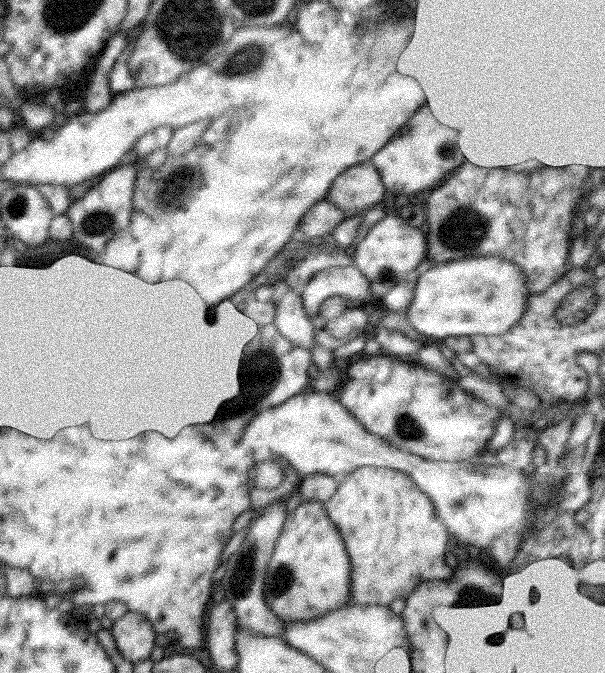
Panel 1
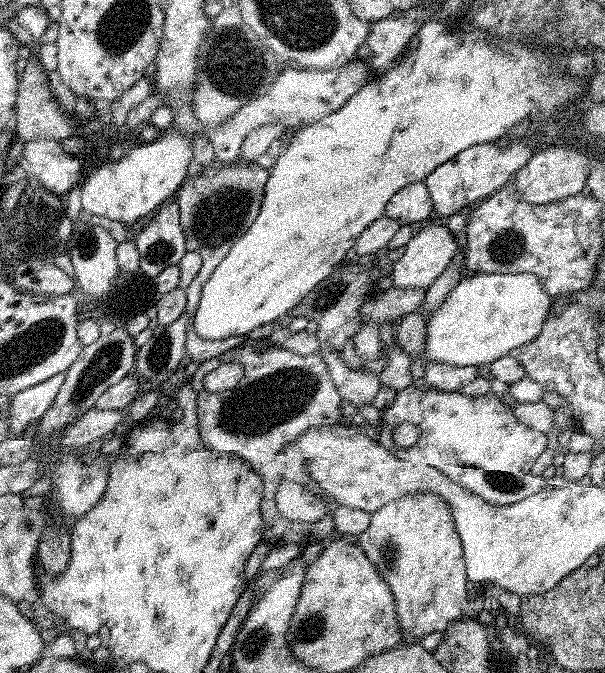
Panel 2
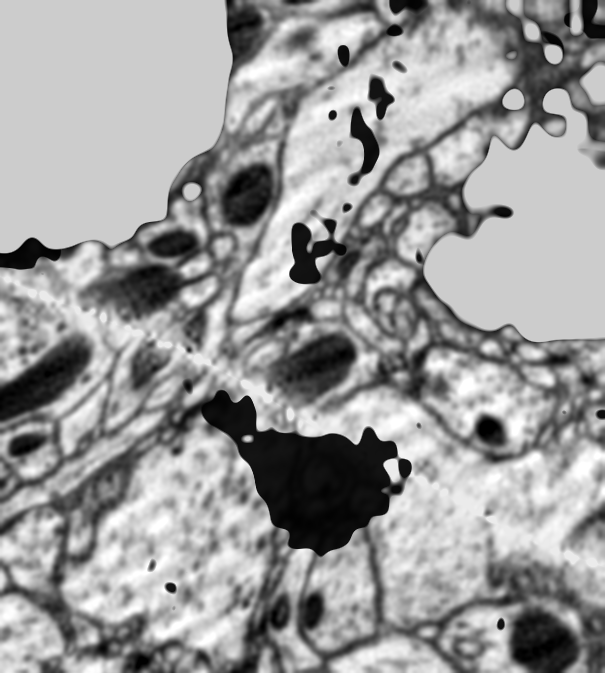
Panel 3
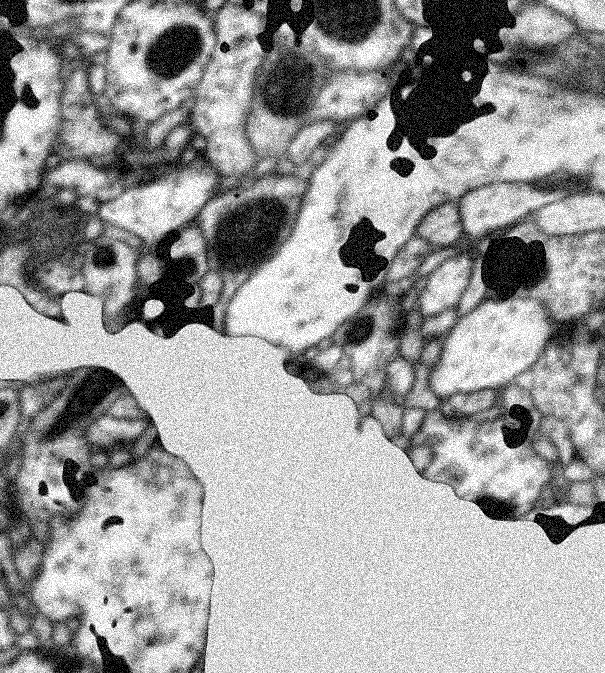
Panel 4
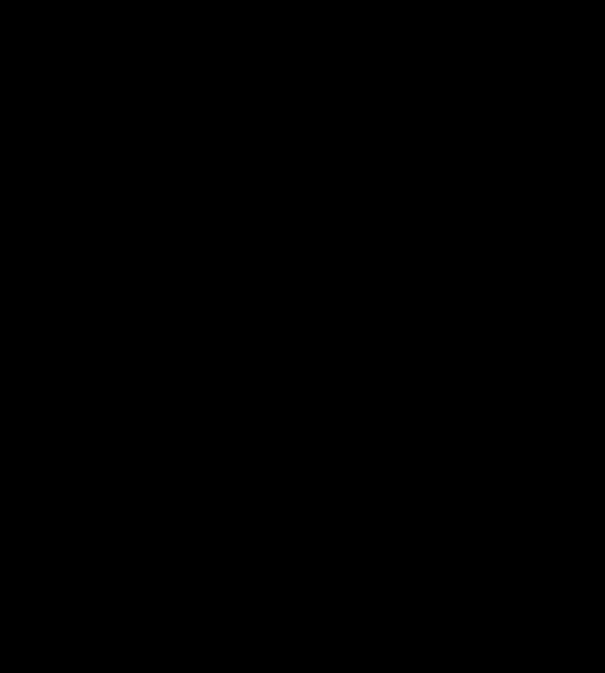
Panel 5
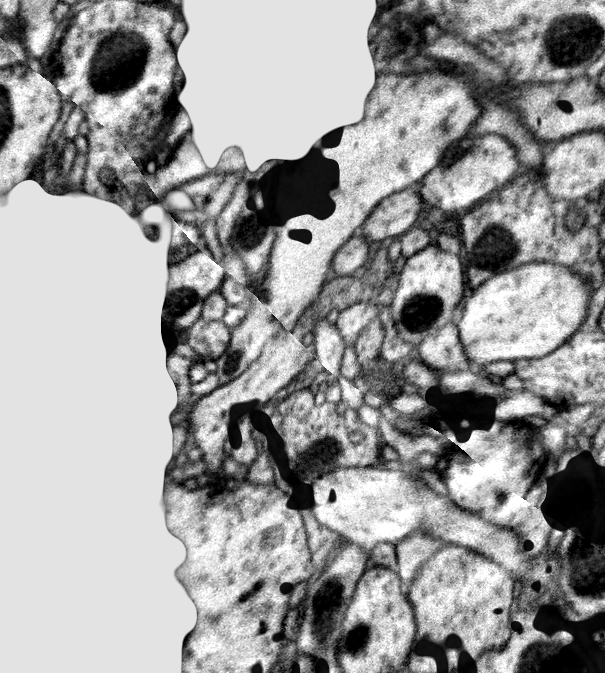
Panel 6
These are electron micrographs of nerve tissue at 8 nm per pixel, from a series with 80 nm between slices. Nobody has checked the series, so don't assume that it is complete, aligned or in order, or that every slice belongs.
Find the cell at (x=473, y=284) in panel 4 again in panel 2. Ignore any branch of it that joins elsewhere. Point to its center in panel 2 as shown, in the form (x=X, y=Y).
(x=436, y=295)

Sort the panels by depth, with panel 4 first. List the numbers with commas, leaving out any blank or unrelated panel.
4, 2, 3, 1, 6

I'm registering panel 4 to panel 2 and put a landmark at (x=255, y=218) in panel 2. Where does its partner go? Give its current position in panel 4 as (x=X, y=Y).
(x=289, y=237)

